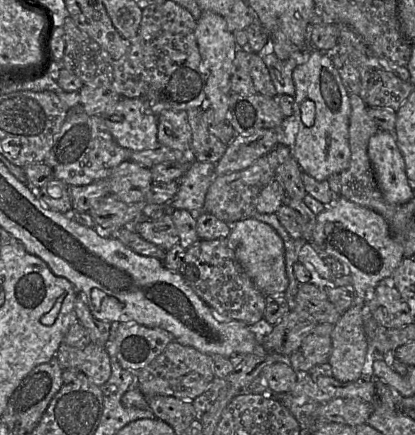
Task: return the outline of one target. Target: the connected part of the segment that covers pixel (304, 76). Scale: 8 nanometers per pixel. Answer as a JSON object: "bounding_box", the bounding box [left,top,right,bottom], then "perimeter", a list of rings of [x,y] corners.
{"bounding_box":[292,49,351,181],"perimeter":[[[309,49],[301,63],[293,71],[295,83],[295,102],[293,115],[298,124],[292,155],[297,160],[302,172],[312,176],[317,181],[328,180],[333,174],[340,174],[350,164],[351,151],[349,146],[349,117],[351,105],[349,92],[346,90],[340,75],[334,67],[330,53],[317,49]]]}

